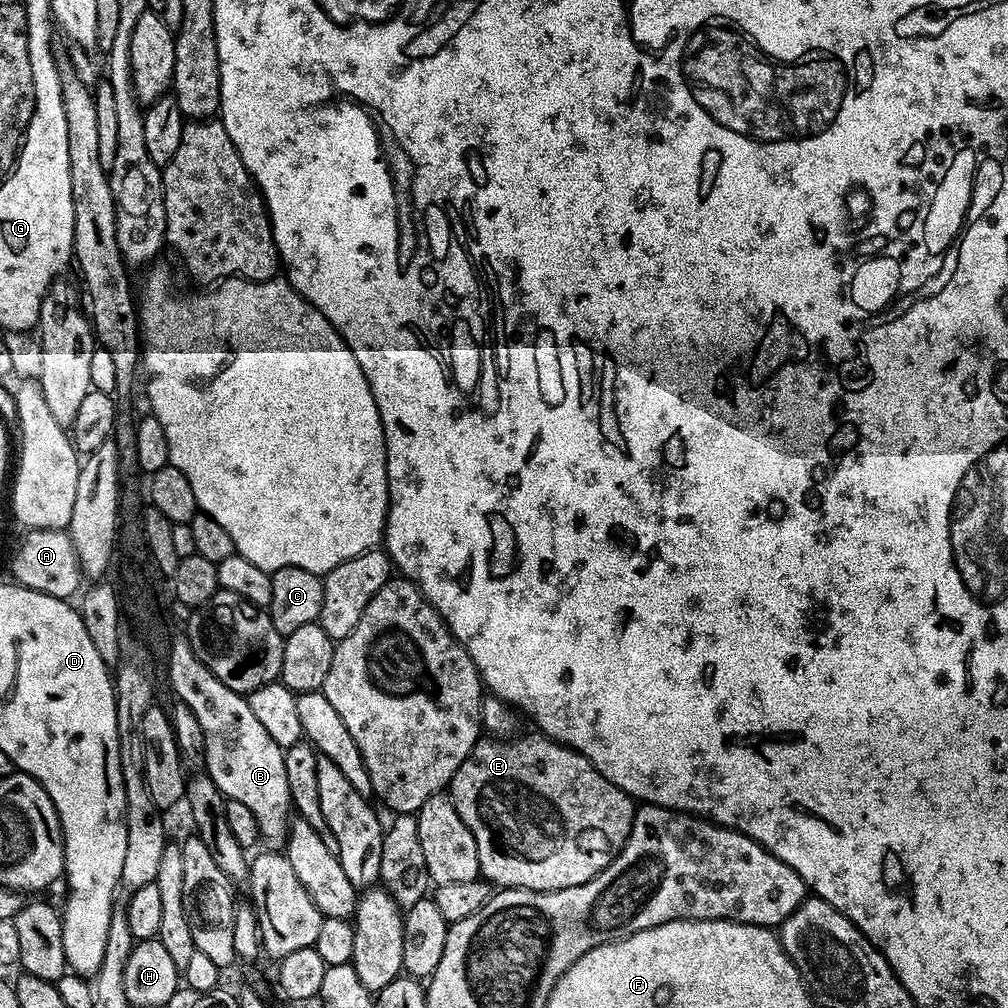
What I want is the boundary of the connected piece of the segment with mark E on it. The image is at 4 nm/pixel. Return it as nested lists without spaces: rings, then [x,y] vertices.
[[[543,734],[536,736],[517,735],[515,738],[481,738],[477,741],[469,756],[458,766],[450,785],[450,795],[454,806],[458,810],[458,818],[466,822],[466,830],[474,834],[474,846],[478,846],[478,862],[480,863],[480,876],[493,886],[505,888],[525,888],[535,892],[553,892],[562,890],[566,886],[582,886],[582,882],[590,882],[622,850],[622,846],[628,840],[632,829],[632,819],[636,817],[637,805],[631,796],[624,793],[614,782],[606,779],[594,765],[582,754],[578,754],[565,744],[559,744],[557,740],[549,740]]]

